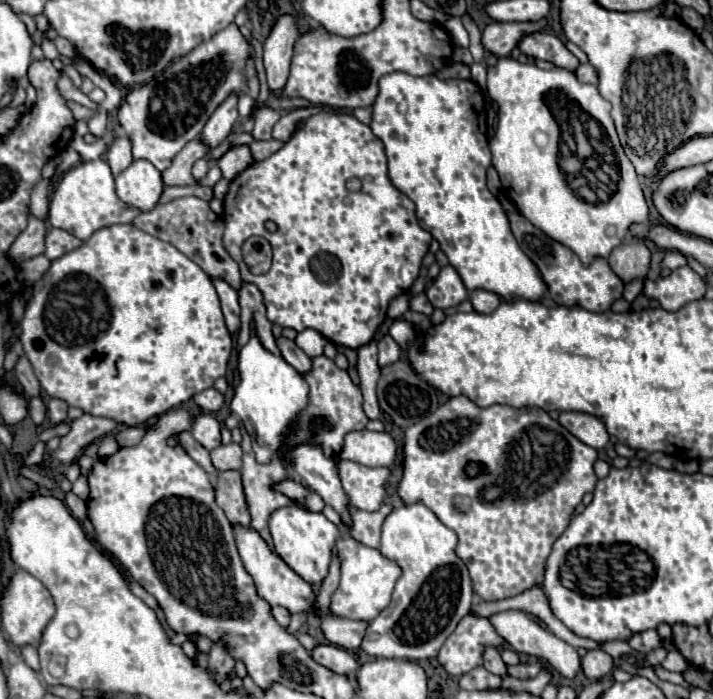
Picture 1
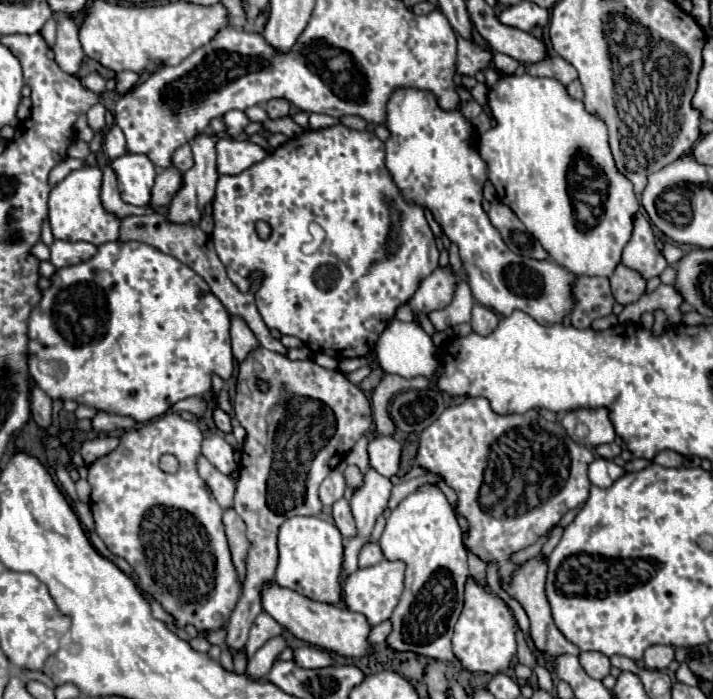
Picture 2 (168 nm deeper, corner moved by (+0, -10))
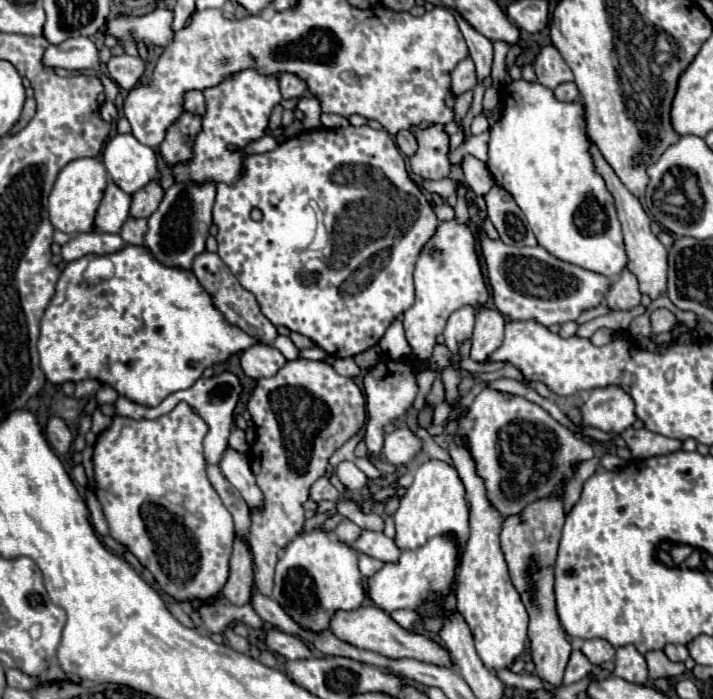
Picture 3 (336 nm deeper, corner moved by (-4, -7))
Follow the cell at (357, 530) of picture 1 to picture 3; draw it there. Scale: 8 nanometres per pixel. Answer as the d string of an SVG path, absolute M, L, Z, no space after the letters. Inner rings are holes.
M360 553L360 573L364 575L364 577L370 577L370 575L374 575L378 569L382 569L382 561L380 559L374 559L374 557L370 557L370 555L364 555L364 553Z

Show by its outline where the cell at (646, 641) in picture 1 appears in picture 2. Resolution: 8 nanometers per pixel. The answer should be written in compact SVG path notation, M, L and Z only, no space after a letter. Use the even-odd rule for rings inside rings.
M650 646L644 654L646 668L650 670L664 670L674 660L674 648L672 646Z

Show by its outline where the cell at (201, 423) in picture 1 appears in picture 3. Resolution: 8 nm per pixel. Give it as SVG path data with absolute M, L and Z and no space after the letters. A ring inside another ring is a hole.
M228 447L218 465L220 465L224 477L242 493L248 507L262 505L262 493L256 487L254 475L250 471L250 465L248 465L248 459L246 459L244 453Z

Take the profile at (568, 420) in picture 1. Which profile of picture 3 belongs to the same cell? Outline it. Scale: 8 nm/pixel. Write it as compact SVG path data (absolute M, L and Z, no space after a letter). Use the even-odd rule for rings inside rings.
M606 387L606 389L594 389L586 397L586 401L580 407L582 413L582 425L600 429L604 433L616 433L620 435L624 429L633 424L635 429L644 424L634 415L634 401L628 393L620 387Z

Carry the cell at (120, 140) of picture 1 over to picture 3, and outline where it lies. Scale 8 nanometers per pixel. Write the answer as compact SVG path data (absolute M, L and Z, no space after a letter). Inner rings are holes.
M108 183L104 191L104 199L96 213L96 231L100 233L118 233L122 223L130 215L132 197L126 195L116 183Z

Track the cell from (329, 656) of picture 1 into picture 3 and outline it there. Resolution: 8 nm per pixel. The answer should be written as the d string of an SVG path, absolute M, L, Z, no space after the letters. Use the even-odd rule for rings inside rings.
M276 629L266 633L266 645L274 653L282 655L284 659L310 659L312 657L312 651L308 649L308 645L302 639L298 639L294 635L286 635Z

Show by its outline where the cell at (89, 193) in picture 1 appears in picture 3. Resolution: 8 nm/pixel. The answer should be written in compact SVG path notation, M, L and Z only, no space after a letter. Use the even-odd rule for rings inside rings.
M84 157L84 159L70 161L58 173L58 179L56 179L50 199L48 199L48 213L50 213L52 225L68 235L92 233L94 231L94 215L98 211L100 199L106 189L106 177L108 177L108 173L100 159Z

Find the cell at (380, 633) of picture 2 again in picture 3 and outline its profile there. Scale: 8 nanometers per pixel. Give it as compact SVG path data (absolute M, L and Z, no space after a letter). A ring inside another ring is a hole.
M412 609L392 611L392 613L390 613L390 617L392 617L400 627L404 627L406 631L412 631L412 629L414 629L414 625L418 623L418 617L416 617L416 613L414 613Z

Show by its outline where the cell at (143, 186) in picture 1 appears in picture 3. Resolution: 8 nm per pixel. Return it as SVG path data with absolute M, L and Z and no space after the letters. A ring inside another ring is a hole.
M114 135L106 141L102 151L102 161L112 177L112 181L134 195L158 177L158 157L148 145L142 145L134 135Z

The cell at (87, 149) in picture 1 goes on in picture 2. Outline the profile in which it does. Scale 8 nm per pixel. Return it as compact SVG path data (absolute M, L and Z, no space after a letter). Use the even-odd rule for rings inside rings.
M114 124L106 134L108 134L108 136L104 138L104 146L102 146L106 158L110 160L110 158L116 158L118 154L124 154L124 152L126 152L126 138L124 138L124 132Z

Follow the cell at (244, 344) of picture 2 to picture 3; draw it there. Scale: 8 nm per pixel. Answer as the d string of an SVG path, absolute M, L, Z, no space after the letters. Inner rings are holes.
M258 343L240 353L240 365L244 373L252 379L272 377L284 363L286 359L282 357L282 353L266 343Z

